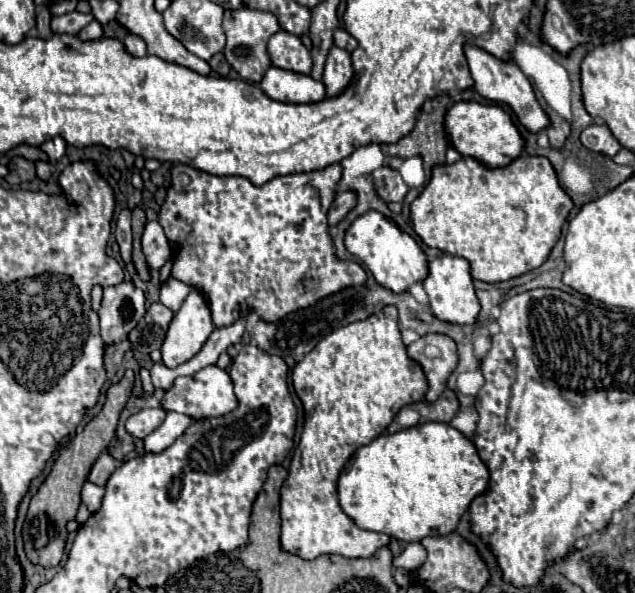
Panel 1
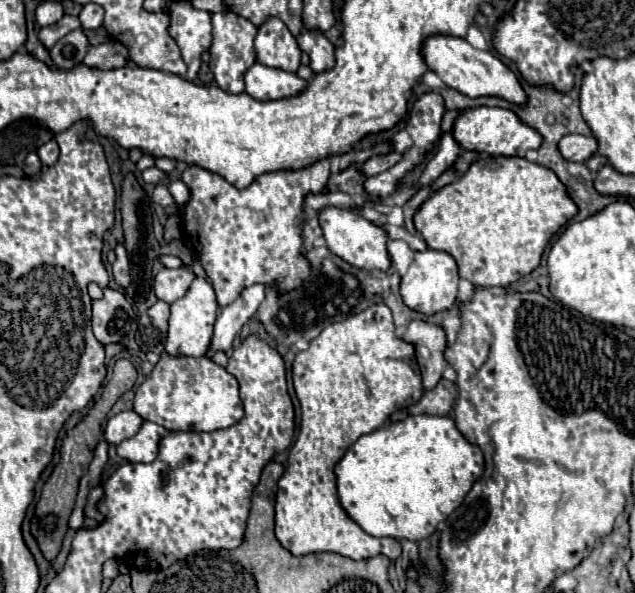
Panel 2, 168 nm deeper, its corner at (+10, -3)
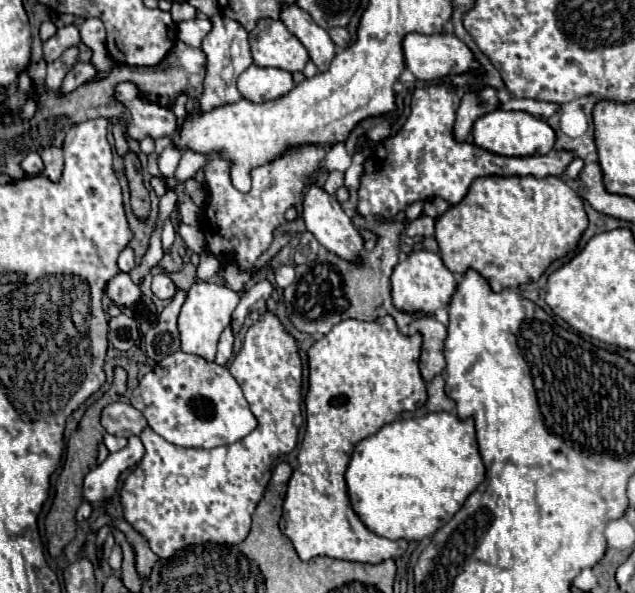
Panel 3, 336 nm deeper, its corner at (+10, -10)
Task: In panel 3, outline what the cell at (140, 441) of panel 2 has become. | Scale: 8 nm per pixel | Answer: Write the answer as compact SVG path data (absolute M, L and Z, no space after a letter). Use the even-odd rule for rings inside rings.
M137 435L129 437L129 445L117 453L111 453L101 465L97 465L95 469L91 469L85 477L83 483L83 497L91 503L91 505L101 505L105 503L117 487L117 479L119 475L137 465L145 455L145 447L141 443L141 439Z

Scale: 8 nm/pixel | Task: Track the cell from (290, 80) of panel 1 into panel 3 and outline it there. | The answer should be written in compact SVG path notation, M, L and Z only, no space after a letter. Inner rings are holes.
M251 65L249 69L245 69L237 81L239 93L253 103L267 103L267 101L279 99L287 95L293 87L295 83L289 71L281 71L273 67L265 69L257 65Z

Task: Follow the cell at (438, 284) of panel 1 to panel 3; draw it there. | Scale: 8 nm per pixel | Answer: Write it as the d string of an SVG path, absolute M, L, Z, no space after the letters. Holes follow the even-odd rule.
M429 251L411 253L405 263L399 263L393 271L391 283L393 283L393 305L399 311L425 313L425 315L431 315L439 307L445 307L451 301L457 287L453 273L443 265L441 257Z

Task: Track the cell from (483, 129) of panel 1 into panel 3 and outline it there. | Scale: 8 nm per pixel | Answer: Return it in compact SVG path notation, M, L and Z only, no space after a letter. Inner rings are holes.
M491 111L481 115L471 129L473 143L485 151L503 157L527 157L527 155L547 155L555 143L555 131L541 119L523 111Z

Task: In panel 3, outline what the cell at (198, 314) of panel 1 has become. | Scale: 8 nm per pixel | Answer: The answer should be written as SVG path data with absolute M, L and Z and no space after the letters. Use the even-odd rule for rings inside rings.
M207 281L193 283L191 289L187 291L185 303L183 303L179 319L177 319L179 337L181 337L181 351L215 361L217 341L219 341L223 329L231 323L231 313L237 307L237 303L239 303L239 293L227 289L225 285L207 283Z

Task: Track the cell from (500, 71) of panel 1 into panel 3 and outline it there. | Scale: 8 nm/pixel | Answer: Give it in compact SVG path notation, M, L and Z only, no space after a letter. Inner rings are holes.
M409 33L403 39L403 51L407 69L421 81L435 81L449 75L463 75L467 71L481 71L481 63L475 57L475 53L461 39L449 33L439 33L439 35Z

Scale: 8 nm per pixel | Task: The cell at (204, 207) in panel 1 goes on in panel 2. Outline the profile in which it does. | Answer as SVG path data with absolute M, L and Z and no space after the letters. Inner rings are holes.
M317 160L311 166L299 168L299 170L277 170L277 172L265 172L255 178L255 182L243 190L229 184L225 178L221 178L215 172L209 172L199 166L189 166L183 172L183 182L187 184L191 198L183 208L183 224L189 238L195 238L191 244L199 256L199 262L203 264L215 294L219 306L231 304L243 288L251 284L271 284L275 282L281 290L293 290L297 288L307 276L309 276L309 262L303 254L299 254L303 240L301 240L301 228L305 222L303 212L303 196L305 194L319 194L327 180L331 176L329 160Z

